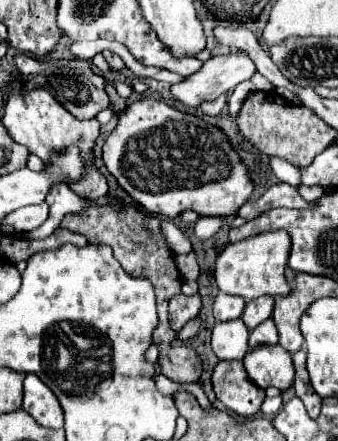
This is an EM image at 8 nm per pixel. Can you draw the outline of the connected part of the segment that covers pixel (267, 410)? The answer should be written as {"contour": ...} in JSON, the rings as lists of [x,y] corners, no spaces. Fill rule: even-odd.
{"contour":[[[277,396],[277,398],[265,398],[265,402],[261,406],[261,412],[265,416],[275,416],[279,412],[279,408],[281,408],[281,396]]]}

